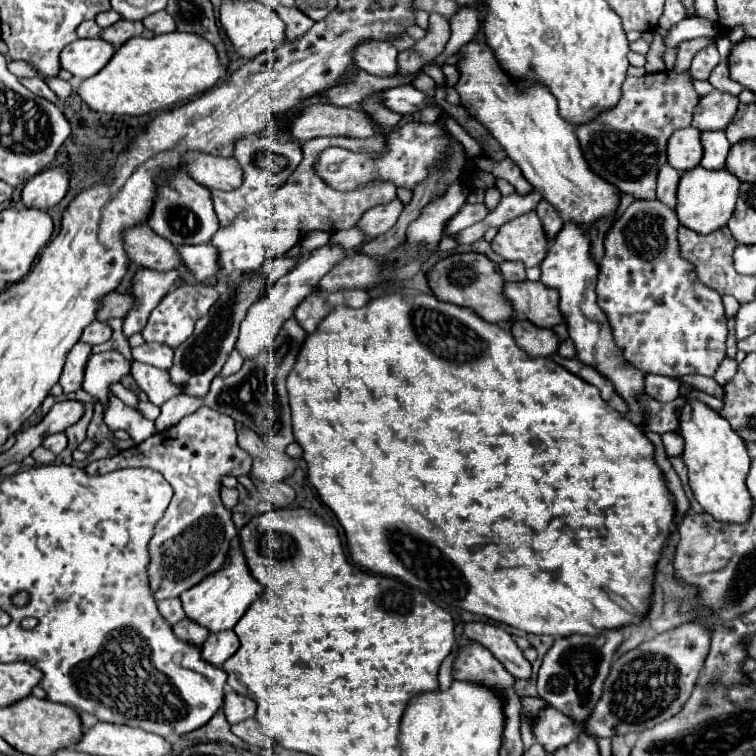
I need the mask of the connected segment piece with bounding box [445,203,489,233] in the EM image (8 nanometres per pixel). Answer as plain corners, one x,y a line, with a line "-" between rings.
465,203
465,205
461,207
461,211
447,223
445,233
459,233
459,231
463,231
465,227
471,227
471,225
483,221
483,219
487,217
487,213
489,213
489,209
487,209
485,203
475,203
475,205

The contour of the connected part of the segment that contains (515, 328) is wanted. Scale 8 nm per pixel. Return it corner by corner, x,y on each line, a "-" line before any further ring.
513,321
511,333
517,345
531,357
549,357
559,347
559,337
553,333
553,329
537,327
531,321

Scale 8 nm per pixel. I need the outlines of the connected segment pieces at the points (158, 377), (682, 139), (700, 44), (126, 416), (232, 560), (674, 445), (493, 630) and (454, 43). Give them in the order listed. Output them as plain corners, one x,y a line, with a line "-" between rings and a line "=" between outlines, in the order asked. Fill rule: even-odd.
133,361
131,377
137,381
137,385
147,393
149,401
155,405
163,405
171,397
181,395
181,387
173,385
173,381
169,381
169,373
165,373
163,369
157,369
153,365
=
695,127
679,129
671,135
667,145
669,165
677,171
689,171
701,163
703,157
703,145
701,145
701,133
=
696,38
687,41
683,41
681,45
677,45
677,61
673,65
673,71
675,73
689,73
689,65
691,65
691,59
693,55
699,51
699,49
705,48
711,43
715,44
715,38
=
111,397
109,407
105,409
105,423
111,431
127,431
135,443
145,441
153,433
157,433
155,423
141,415
141,411
125,405
121,399
=
235,537
233,545
229,549
229,561
217,573
211,573
211,577
203,579
193,589
187,589
185,593
181,593
181,601
183,601
185,615
189,619
197,621
199,625
203,625
215,633
215,631
223,631
223,629
233,629
235,623
247,611
247,607
253,601
257,601
257,597
261,597
261,593
265,593
265,587
251,577
245,557
243,557
241,541
239,541
239,537
=
663,433
663,445
665,445
665,451
669,457
675,457
675,455
681,455
681,449
683,449
683,441
679,435
675,433
=
465,623
463,629
469,639
483,643
515,679
531,677
531,663
525,659
523,651
517,647
507,631
491,623
=
461,9
453,19
451,19
451,39
445,45
445,51
435,59
435,65
443,67
445,61
451,55
457,55
463,45
467,45
475,33
479,31
479,13
475,9

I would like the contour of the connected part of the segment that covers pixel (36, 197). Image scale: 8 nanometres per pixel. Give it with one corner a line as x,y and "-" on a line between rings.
49,167
25,183
21,199
27,207
49,209
57,205
69,191
69,171
63,167

